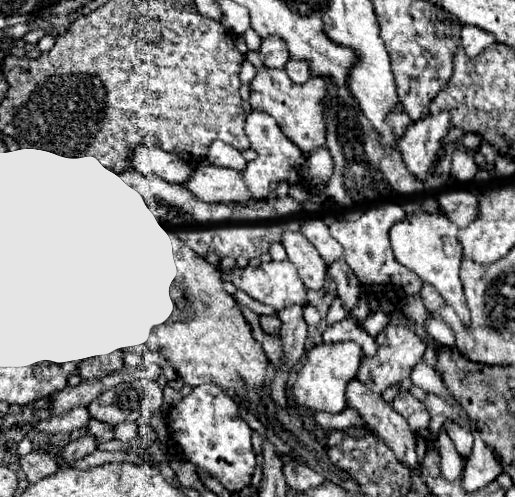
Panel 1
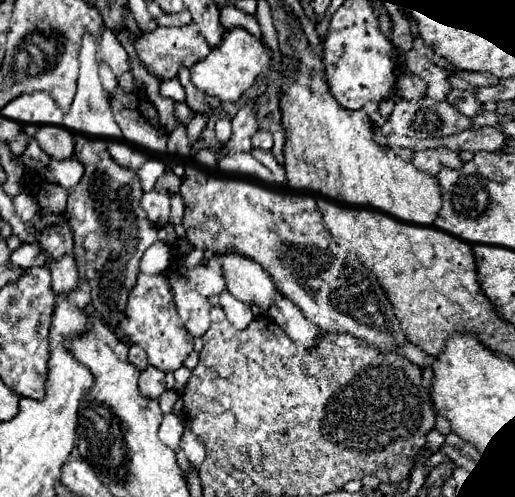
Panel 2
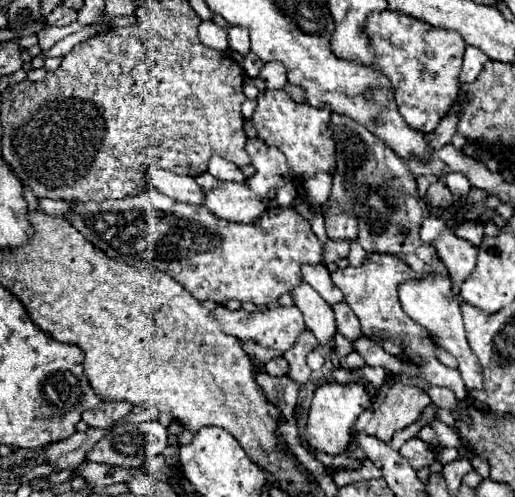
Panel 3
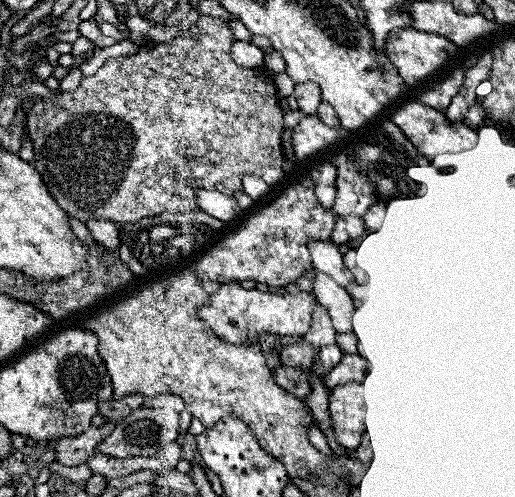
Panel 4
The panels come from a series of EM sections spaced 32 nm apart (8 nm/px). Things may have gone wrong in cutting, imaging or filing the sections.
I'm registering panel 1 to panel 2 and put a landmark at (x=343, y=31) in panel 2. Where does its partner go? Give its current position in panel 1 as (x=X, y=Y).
(x=239, y=452)

